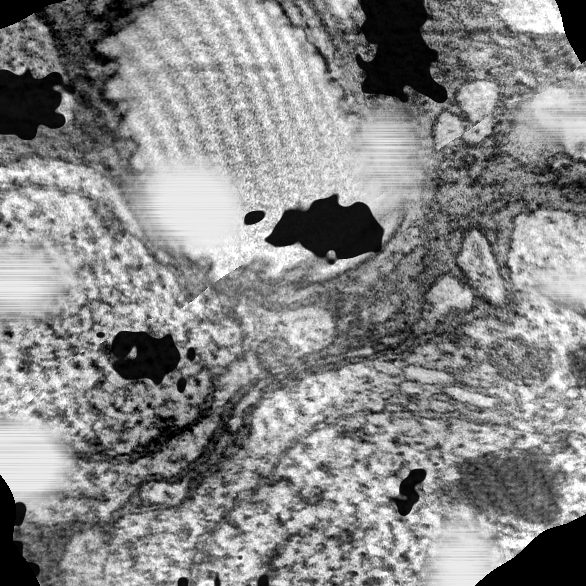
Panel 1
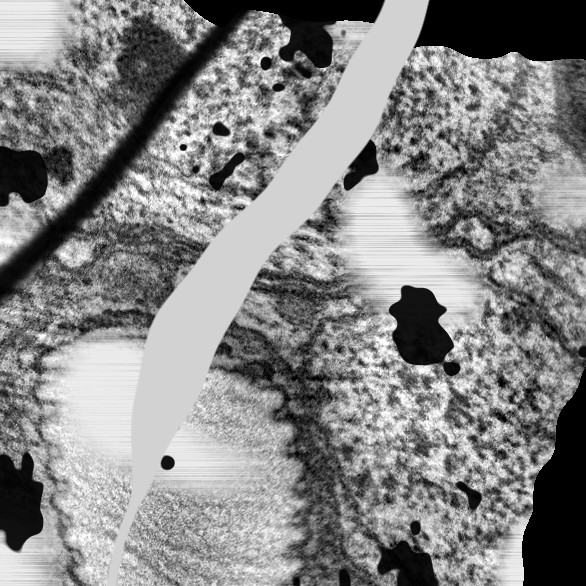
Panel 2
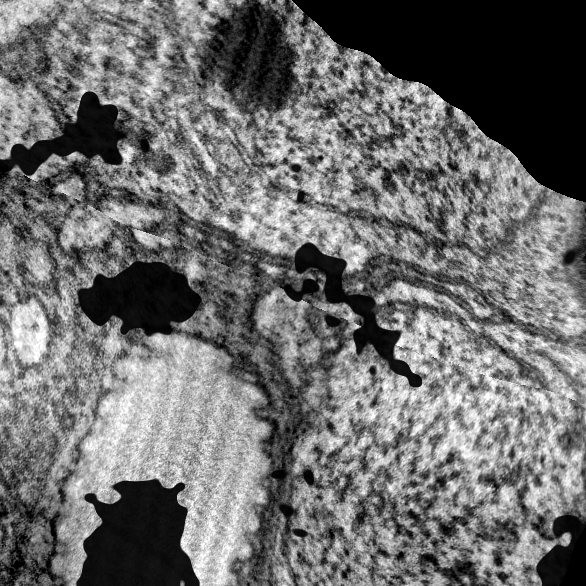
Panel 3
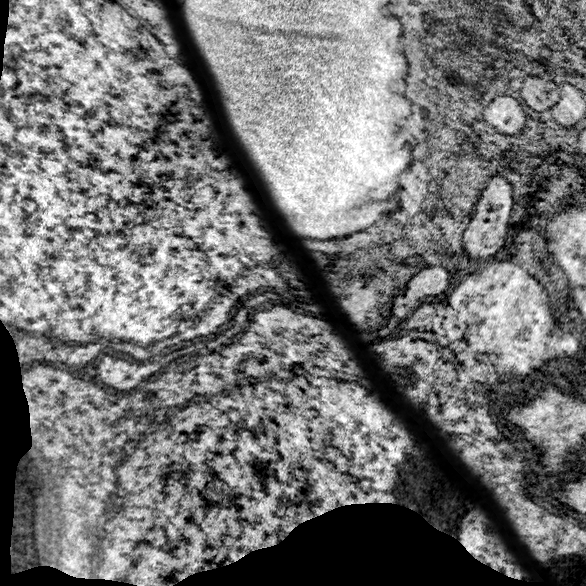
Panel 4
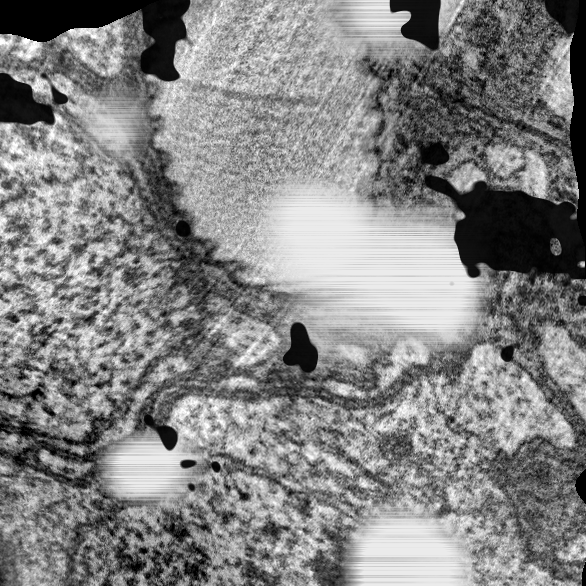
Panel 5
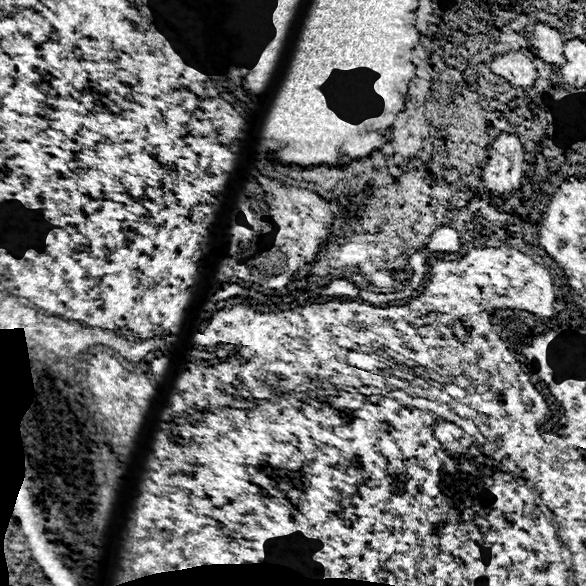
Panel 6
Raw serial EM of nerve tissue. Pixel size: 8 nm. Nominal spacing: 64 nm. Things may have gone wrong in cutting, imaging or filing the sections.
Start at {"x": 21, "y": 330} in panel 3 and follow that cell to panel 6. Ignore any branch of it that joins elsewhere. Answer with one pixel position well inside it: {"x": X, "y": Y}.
{"x": 515, "y": 68}

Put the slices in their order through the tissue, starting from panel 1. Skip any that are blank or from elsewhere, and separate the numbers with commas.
1, 2, 3, 5, 4, 6

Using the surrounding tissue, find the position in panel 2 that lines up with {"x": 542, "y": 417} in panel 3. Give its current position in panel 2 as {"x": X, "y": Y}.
{"x": 531, "y": 349}

